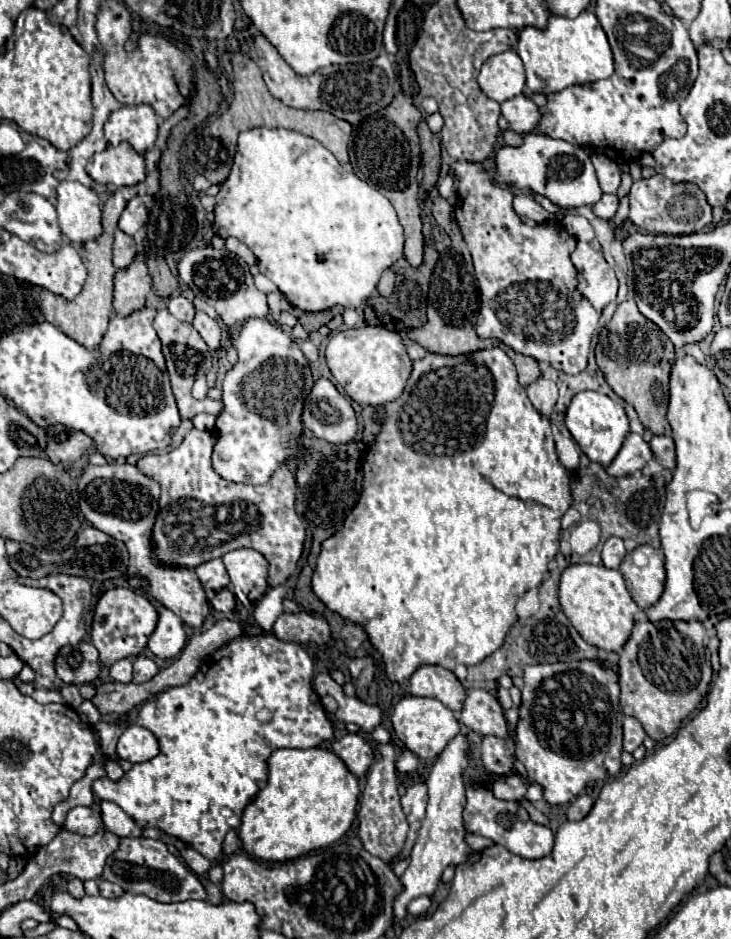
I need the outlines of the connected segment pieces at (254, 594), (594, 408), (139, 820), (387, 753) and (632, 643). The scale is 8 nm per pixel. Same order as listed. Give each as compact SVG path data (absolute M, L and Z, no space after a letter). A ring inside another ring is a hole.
M239 548L231 550L223 556L225 568L229 572L231 584L239 586L251 602L257 602L265 596L269 584L267 584L267 568L269 562L263 554L251 548Z
M591 390L579 392L573 396L571 404L567 406L565 426L569 428L571 436L581 446L581 450L587 454L587 458L601 466L611 464L611 460L617 456L623 440L629 434L629 420L625 416L623 406L619 402L611 400L609 396L605 396L601 392L591 392Z
M239 636L239 640L231 640L231 644L225 644L223 648L219 648L219 652L213 652L201 666L199 666L199 672L191 678L189 684L185 686L175 686L175 688L169 688L161 694L157 694L153 700L147 700L143 704L143 708L139 710L137 714L137 724L147 730L151 730L155 734L155 738L159 740L159 754L149 760L149 762L143 762L143 764L133 764L133 768L129 772L123 774L121 780L113 782L109 780L107 776L103 778L97 778L93 782L93 792L101 798L101 800L111 800L115 802L117 806L121 806L133 820L139 828L159 828L161 832L169 834L169 836L175 836L179 840L183 840L185 844L189 844L191 848L195 848L197 852L201 852L207 860L215 862L221 858L221 844L223 844L223 838L229 830L237 830L237 826L241 826L241 814L243 814L243 808L255 798L255 794L267 784L267 776L269 776L269 768L267 768L267 760L271 756L271 752L279 750L279 748L313 748L313 746L319 746L321 742L325 740L331 740L333 738L333 722L329 720L323 704L321 704L321 698L317 696L317 692L313 690L313 660L309 658L309 654L303 650L303 646L299 642L281 642L281 640L275 640L273 636ZM267 708L271 712L271 720L269 722L263 722L259 720L255 714L259 710Z
M377 744L377 750L381 754L381 760L375 762L367 774L367 784L361 794L361 804L359 804L359 838L365 846L365 850L383 862L391 864L399 852L403 850L409 824L403 816L401 804L399 804L399 794L397 794L397 772L395 772L395 750L391 744Z
M639 620L631 638L619 652L621 708L623 714L635 716L649 738L655 742L677 732L681 722L707 696L711 682L711 660L707 650L707 630L701 622L673 620Z

